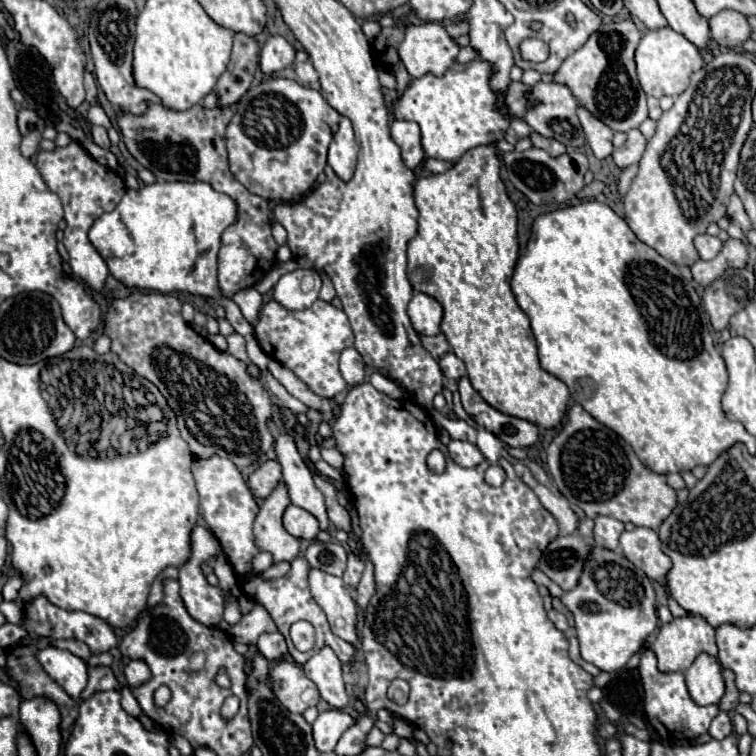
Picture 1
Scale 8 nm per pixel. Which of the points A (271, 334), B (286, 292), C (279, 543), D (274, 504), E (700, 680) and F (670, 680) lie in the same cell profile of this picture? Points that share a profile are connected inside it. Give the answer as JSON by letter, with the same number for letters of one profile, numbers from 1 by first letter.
{"A":1,"B":2,"C":3,"D":3,"E":4,"F":5}

